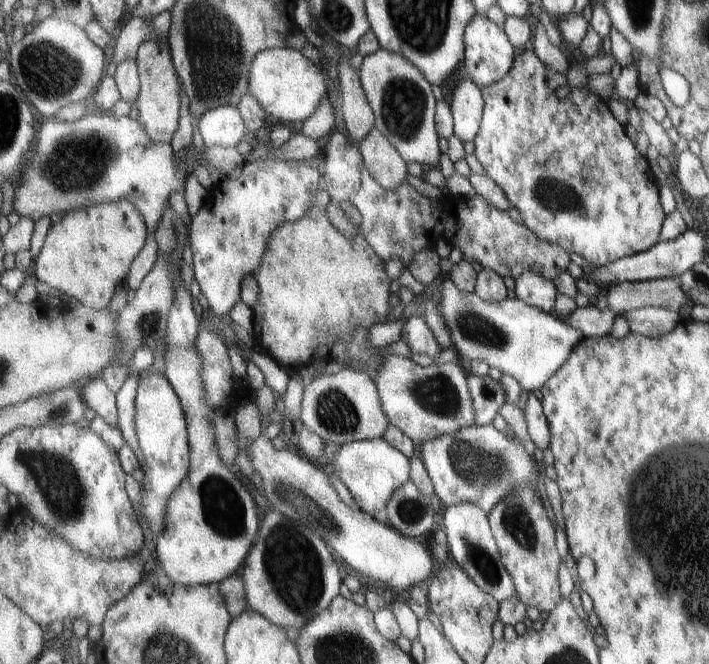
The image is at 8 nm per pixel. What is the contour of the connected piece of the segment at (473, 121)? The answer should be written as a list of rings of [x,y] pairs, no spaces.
[[[470,78],[462,80],[452,92],[450,103],[454,116],[454,131],[463,142],[474,142],[484,115],[482,87]]]

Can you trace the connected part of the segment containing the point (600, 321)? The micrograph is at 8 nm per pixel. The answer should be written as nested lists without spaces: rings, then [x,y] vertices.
[[[577,306],[571,314],[564,317],[553,309],[550,312],[556,319],[559,319],[569,329],[579,331],[583,337],[599,338],[609,334],[615,314],[609,308],[602,311],[594,306]]]

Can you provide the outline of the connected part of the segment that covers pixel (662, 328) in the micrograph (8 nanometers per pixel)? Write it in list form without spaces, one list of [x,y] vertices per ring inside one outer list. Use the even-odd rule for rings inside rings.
[[[643,307],[627,313],[619,312],[625,317],[631,333],[647,338],[659,338],[667,334],[681,320],[677,311],[665,310],[663,307]]]

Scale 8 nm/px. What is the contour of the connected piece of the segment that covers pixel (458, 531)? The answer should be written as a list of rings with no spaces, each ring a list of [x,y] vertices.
[[[459,503],[446,507],[442,516],[450,554],[457,564],[499,602],[514,594],[514,583],[500,561],[498,542],[490,525],[489,515],[477,503]]]

